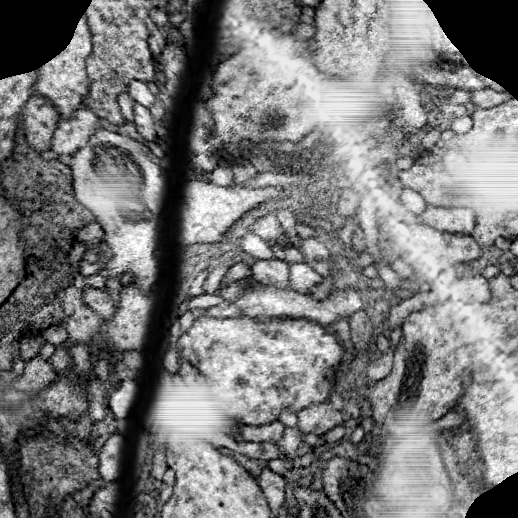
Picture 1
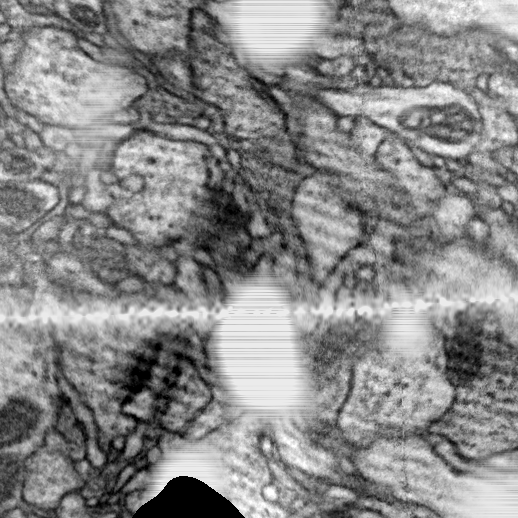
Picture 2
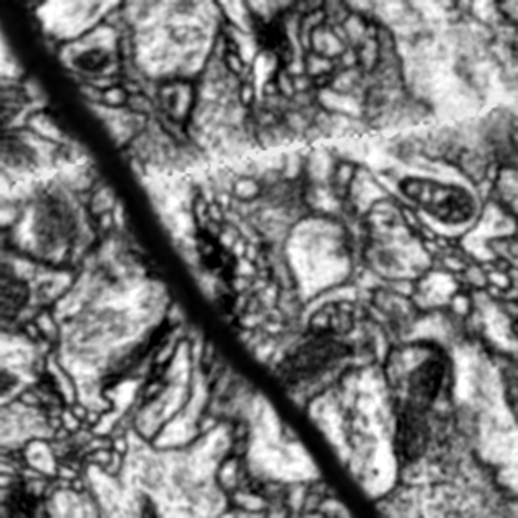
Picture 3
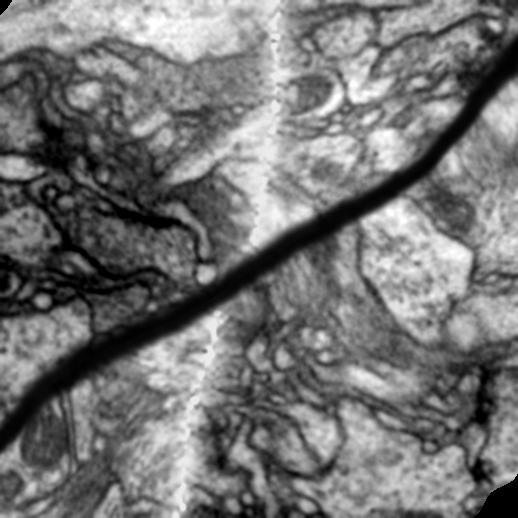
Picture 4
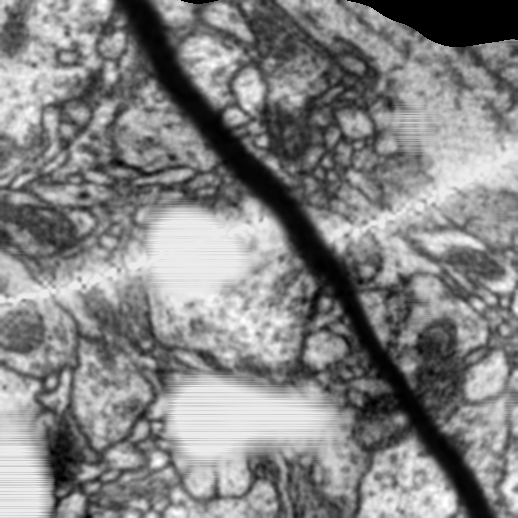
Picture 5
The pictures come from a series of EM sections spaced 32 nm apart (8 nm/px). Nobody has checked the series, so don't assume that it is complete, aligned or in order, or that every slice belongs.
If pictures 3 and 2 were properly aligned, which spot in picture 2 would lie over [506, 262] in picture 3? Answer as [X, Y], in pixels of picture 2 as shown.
[516, 175]

